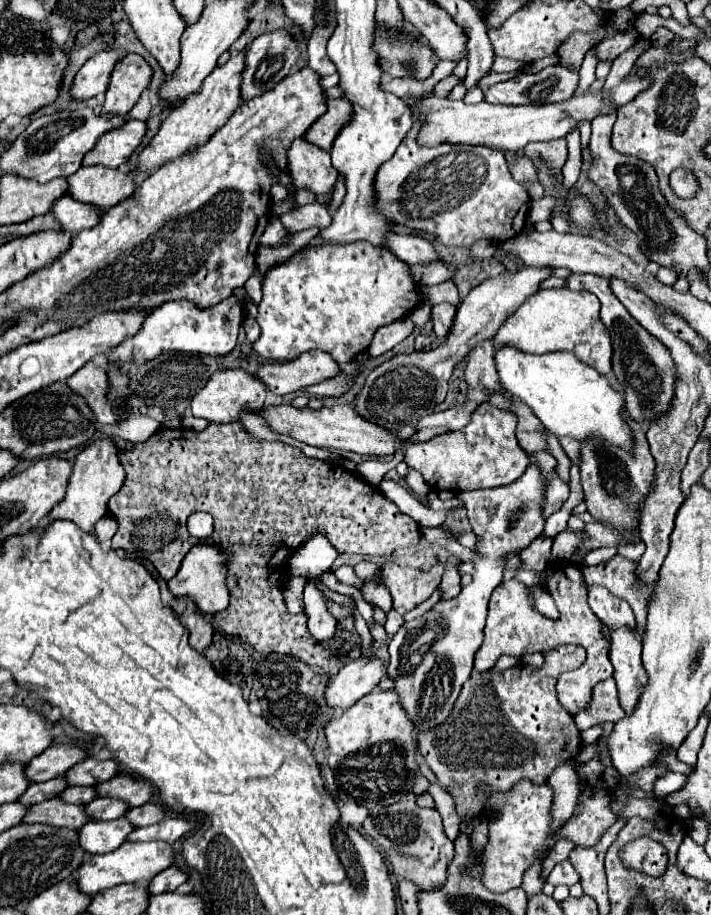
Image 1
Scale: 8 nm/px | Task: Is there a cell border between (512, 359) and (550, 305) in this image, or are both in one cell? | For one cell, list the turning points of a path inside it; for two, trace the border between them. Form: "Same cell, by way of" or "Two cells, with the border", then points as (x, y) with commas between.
Two cells, with the border (496, 351), (499, 351), (502, 347), (516, 347), (521, 352), (536, 355), (569, 351), (576, 354), (583, 362), (586, 362), (600, 373)

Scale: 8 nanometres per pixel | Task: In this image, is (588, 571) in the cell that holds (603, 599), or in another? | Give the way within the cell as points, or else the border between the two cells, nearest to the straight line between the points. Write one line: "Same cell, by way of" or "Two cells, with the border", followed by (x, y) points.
Two cells, with the border (588, 587), (604, 586), (611, 594), (626, 600), (635, 613), (636, 630)

